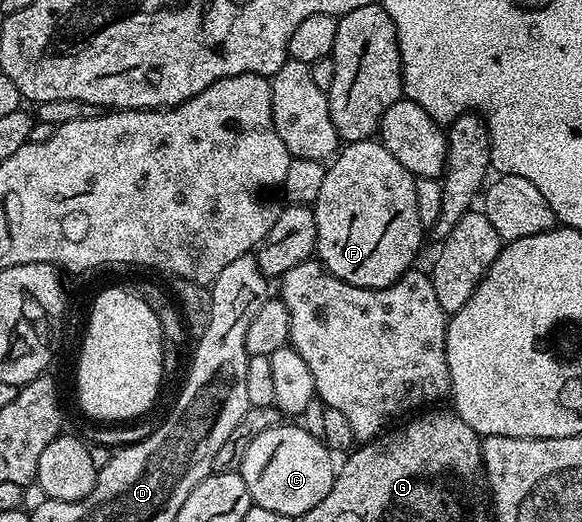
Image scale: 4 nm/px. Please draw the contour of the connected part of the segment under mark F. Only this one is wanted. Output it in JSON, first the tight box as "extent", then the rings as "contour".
{"extent":[314,139,425,289],"contour":[[[368,139],[366,141],[349,141],[338,150],[337,156],[327,165],[325,180],[321,183],[321,195],[317,195],[314,203],[315,222],[317,223],[317,235],[319,244],[317,246],[318,260],[331,272],[337,275],[345,283],[353,287],[365,287],[366,289],[384,289],[389,287],[394,281],[398,281],[402,273],[408,272],[415,261],[415,256],[419,253],[419,248],[423,245],[423,233],[425,227],[421,223],[421,215],[417,215],[417,191],[415,190],[416,178],[393,155],[386,149],[382,141],[378,139]]]}

